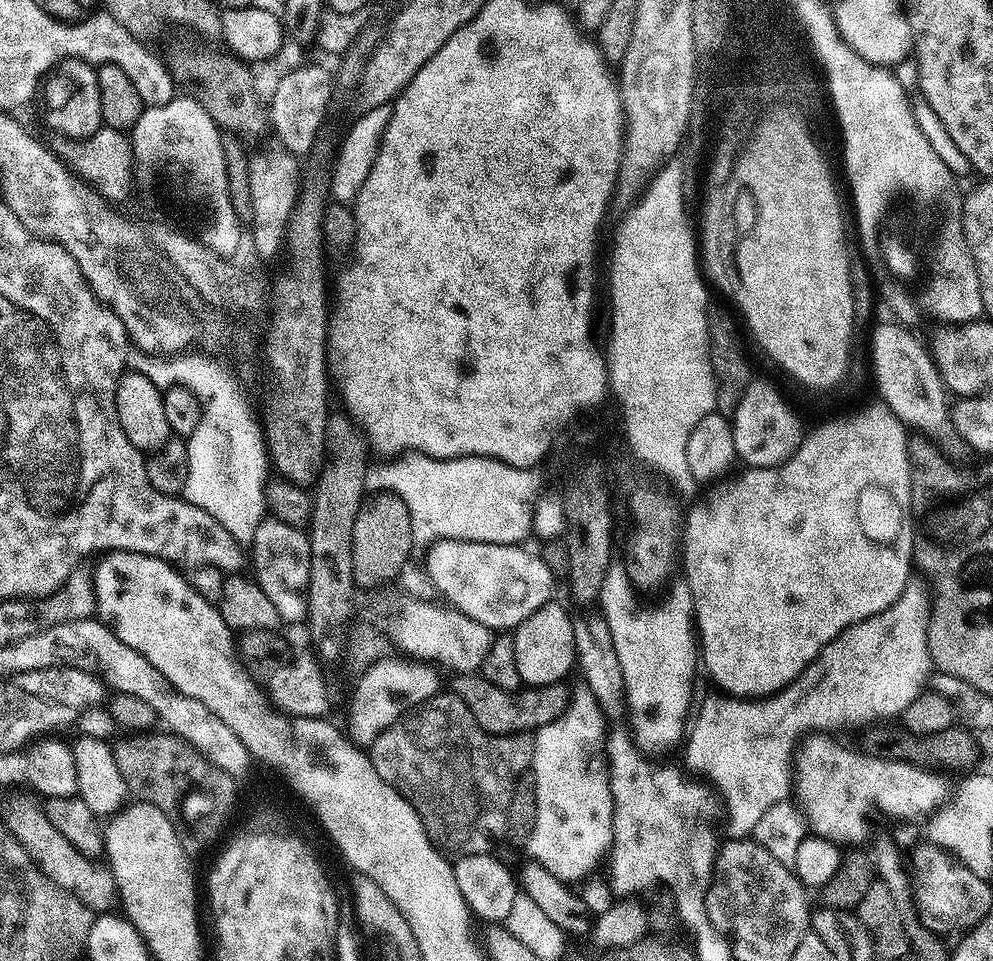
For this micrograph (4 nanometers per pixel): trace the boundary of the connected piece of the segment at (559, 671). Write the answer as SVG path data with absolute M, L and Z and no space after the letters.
M549 602L542 605L530 618L526 618L514 630L514 639L516 642L516 657L518 658L518 674L525 685L541 688L547 684L559 684L565 679L564 675L572 668L572 663L577 663L578 653L576 642L578 633L576 633L576 624L572 621L572 616L557 602Z

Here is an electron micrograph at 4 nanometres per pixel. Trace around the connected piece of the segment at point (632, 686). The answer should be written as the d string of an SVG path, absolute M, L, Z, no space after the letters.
M623 567L611 569L605 578L605 584L599 595L600 604L604 606L603 619L612 635L612 649L616 652L622 672L626 700L640 712L648 715L644 728L648 731L648 740L652 744L676 744L685 739L686 725L690 720L692 708L692 683L696 680L696 664L698 668L698 636L694 631L693 600L687 585L680 584L662 608L643 608L641 597L632 586L628 573Z

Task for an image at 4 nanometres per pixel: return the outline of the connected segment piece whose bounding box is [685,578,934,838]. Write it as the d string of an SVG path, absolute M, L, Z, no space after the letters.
M920 578L909 579L908 584L902 590L902 594L900 595L900 597L897 600L895 600L890 607L888 607L886 610L882 610L878 614L874 614L870 618L866 618L862 622L858 622L854 626L850 626L842 634L838 634L838 638L834 638L832 640L832 646L831 648L828 648L828 652L825 652L825 655L823 657L816 657L816 660L814 661L814 663L811 664L810 667L807 670L805 670L805 672L802 673L798 679L791 680L790 683L786 685L786 687L784 687L783 690L781 690L781 692L774 692L772 693L771 696L766 696L763 698L741 698L739 696L730 696L727 694L716 694L720 696L714 697L713 700L706 701L705 704L701 706L700 713L698 713L699 712L699 708L698 708L698 711L695 713L694 721L693 721L693 724L691 725L691 728L690 728L690 731L689 731L686 743L685 743L685 746L687 745L686 746L686 760L689 764L689 765L687 764L687 767L689 769L694 768L702 772L709 772L709 774L712 775L712 777L710 777L711 783L715 785L717 789L719 789L719 791L723 794L723 797L726 799L726 808L727 808L727 811L730 813L730 820L732 816L732 828L734 831L736 831L733 833L735 833L737 837L740 837L740 838L747 837L749 833L751 833L753 829L755 829L756 823L760 821L762 816L766 814L766 812L770 810L771 807L774 807L775 804L781 804L784 800L789 799L789 797L793 795L791 793L791 792L794 792L794 760L792 764L792 751L795 750L796 743L798 743L799 740L802 739L804 735L806 735L805 737L807 737L809 734L836 734L832 732L840 732L843 730L843 728L858 727L857 729L859 729L861 726L871 726L877 722L888 722L888 721L891 721L893 718L899 717L901 714L903 714L905 710L907 710L907 708L909 708L910 705L912 705L912 703L915 702L915 700L917 700L918 697L920 697L920 693L925 691L927 684L924 684L924 683L927 682L928 675L930 675L929 676L929 680L930 680L930 677L933 675L933 672L934 672L934 669L932 666L932 659L930 658L930 650L928 649L928 610L929 610L929 607L930 607L930 592L929 592L929 589L926 587L925 581Z

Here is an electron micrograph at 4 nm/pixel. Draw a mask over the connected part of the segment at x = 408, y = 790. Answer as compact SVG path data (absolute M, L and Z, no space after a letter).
M437 694L431 696L429 700L424 701L423 704L405 712L399 720L395 720L382 734L378 734L376 741L370 745L370 757L374 769L378 770L378 774L382 776L384 781L386 781L391 788L396 789L400 795L405 796L405 798L412 803L413 808L415 808L425 825L427 825L437 837L440 835L441 838L444 839L445 845L443 844L443 847L445 849L453 848L456 854L460 856L473 856L474 854L482 854L483 852L491 853L493 849L495 849L492 847L494 847L504 835L506 837L509 835L508 812L512 809L512 798L516 795L518 785L521 783L521 781L519 782L520 775L522 775L523 772L527 773L529 769L531 769L534 740L533 737L528 734L496 736L495 733L488 731L488 729L476 719L476 715L468 708L468 704L461 696L458 694L452 694L452 696L444 695L445 694Z

